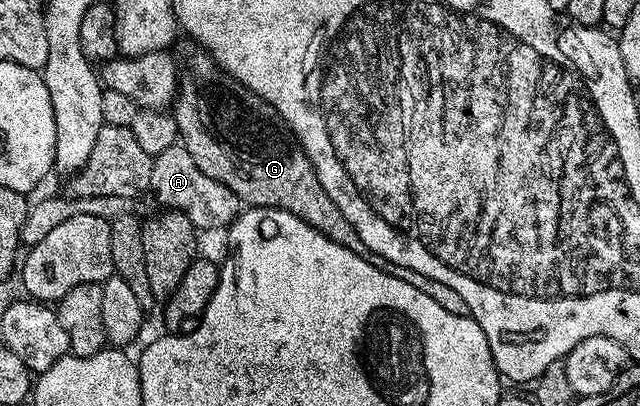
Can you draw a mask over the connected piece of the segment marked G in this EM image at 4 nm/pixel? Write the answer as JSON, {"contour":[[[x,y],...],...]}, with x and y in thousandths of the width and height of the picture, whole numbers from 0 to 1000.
{"contour":[[[300,101],[288,103],[278,103],[273,116],[280,163],[277,241],[267,281],[277,300],[281,360],[298,377],[305,406],[311,406],[323,436],[336,436],[355,456],[355,466],[361,466],[361,475],[367,475],[384,512],[442,515],[467,534],[467,544],[480,544],[480,554],[505,574],[505,584],[548,613],[548,623],[567,631],[575,648],[586,653],[586,663],[598,663],[611,672],[611,682],[623,682],[623,692],[648,702],[655,722],[667,722],[667,732],[692,751],[698,771],[733,776],[730,741],[723,741],[723,732],[717,732],[705,702],[692,702],[692,692],[648,672],[648,663],[617,653],[605,643],[605,633],[592,633],[592,623],[573,613],[561,574],[555,574],[555,554],[536,534],[530,505],[523,505],[523,495],[511,485],[511,466],[498,456],[498,436],[480,377],[430,266],[356,185],[316,116]]]}

